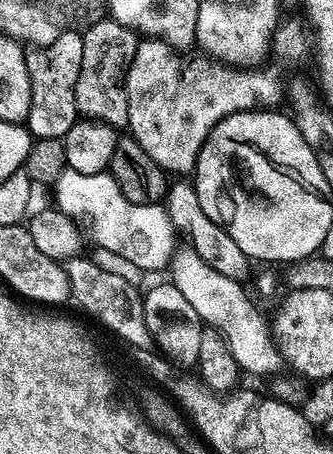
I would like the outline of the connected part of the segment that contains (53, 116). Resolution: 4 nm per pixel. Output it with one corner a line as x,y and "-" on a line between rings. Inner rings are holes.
66,28
46,46
30,45
25,50
27,76
31,80
31,108
27,112
24,125
34,139
59,138
78,121
75,84
79,80
79,64
83,64
83,40
78,31

